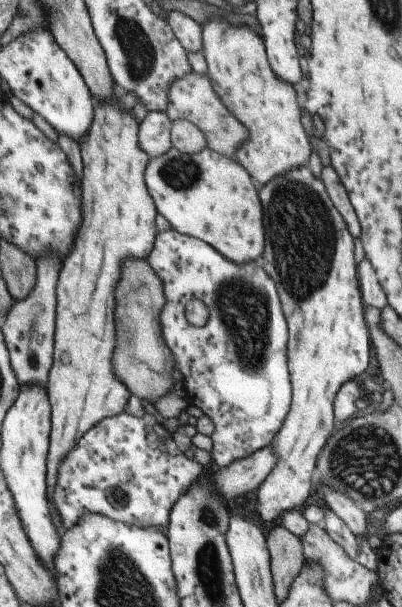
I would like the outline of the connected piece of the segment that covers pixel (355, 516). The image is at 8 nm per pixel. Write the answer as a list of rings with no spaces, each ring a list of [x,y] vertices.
[[[323,487],[323,496],[326,506],[345,523],[345,526],[357,539],[367,535],[366,514],[361,511],[359,506],[355,505],[347,496],[330,490],[328,487]]]

